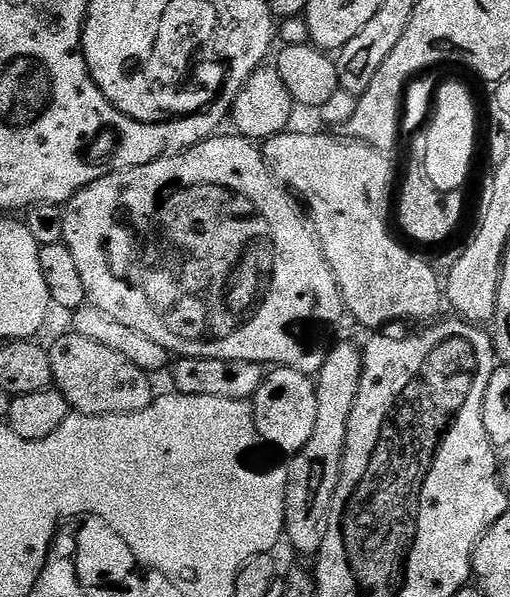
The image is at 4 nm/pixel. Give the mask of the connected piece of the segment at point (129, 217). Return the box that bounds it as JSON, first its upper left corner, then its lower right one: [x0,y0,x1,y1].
[63,136,344,375]

